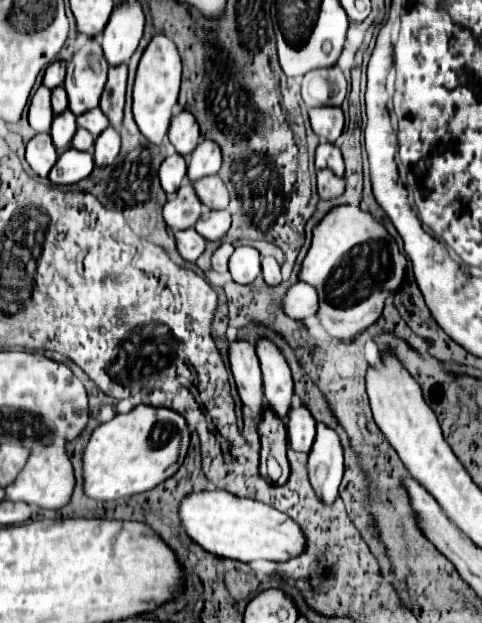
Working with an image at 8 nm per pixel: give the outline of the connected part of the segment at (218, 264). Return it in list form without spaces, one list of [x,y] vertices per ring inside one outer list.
[[[223,242],[223,244],[213,252],[213,256],[211,256],[211,266],[213,266],[215,272],[227,276],[227,272],[229,272],[229,270],[227,270],[227,260],[229,260],[229,256],[233,254],[233,250],[235,250],[233,244]]]

